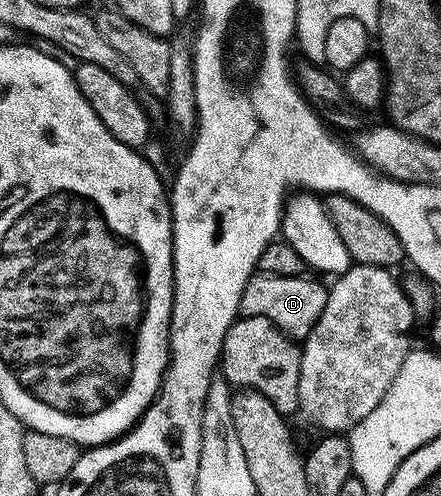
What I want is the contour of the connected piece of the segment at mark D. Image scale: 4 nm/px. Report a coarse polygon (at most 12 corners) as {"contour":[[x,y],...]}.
{"contour":[[263,273],[246,285],[245,319],[269,319],[293,341],[314,333],[329,288]]}

